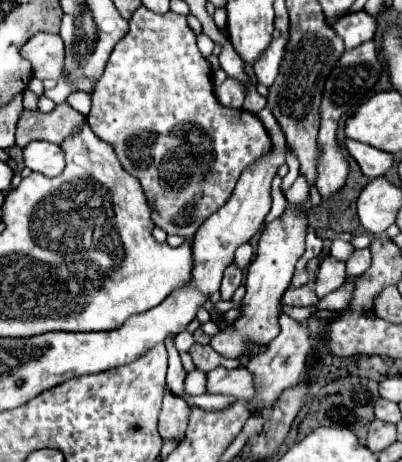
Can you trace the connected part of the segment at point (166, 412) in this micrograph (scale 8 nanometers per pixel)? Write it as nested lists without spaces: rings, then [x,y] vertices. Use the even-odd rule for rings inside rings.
[[[166,394],[158,420],[158,432],[162,440],[174,440],[176,444],[180,444],[186,434],[188,416],[190,416],[190,406],[178,396]]]

